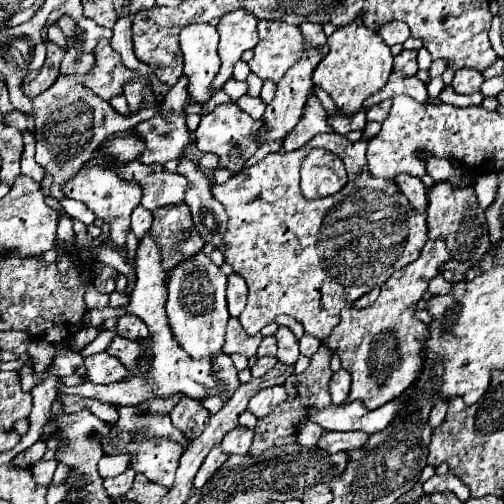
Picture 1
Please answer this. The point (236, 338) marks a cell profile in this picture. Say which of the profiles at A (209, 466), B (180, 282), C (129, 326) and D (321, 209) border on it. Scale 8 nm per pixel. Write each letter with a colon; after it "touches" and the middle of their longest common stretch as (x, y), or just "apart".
A: apart
B: touches (224, 333)
C: apart
D: touches (245, 330)

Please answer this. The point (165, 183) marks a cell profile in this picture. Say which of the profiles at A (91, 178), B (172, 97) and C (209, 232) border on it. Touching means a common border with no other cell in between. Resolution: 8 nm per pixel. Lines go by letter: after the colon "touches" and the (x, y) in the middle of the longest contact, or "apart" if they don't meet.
A: touches (131, 180)
B: touches (149, 164)
C: touches (186, 181)

